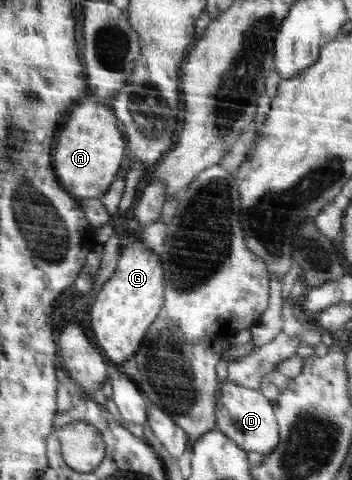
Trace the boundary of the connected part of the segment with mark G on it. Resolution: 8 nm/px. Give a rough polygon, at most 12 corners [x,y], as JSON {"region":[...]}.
{"region":[[123,245],[89,308],[116,366],[162,310],[159,253]]}

